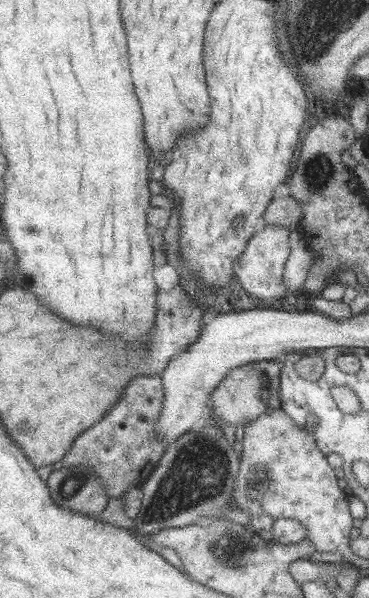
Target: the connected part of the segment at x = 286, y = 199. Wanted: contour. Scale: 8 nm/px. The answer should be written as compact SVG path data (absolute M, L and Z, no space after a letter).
M286 183L275 188L272 198L263 212L262 225L282 226L288 231L295 230L301 218L299 202L290 196Z

